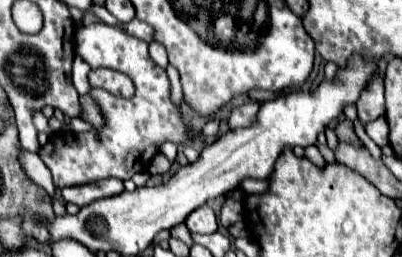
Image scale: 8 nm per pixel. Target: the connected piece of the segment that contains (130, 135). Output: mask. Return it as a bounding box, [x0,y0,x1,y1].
[38,23,192,189]

